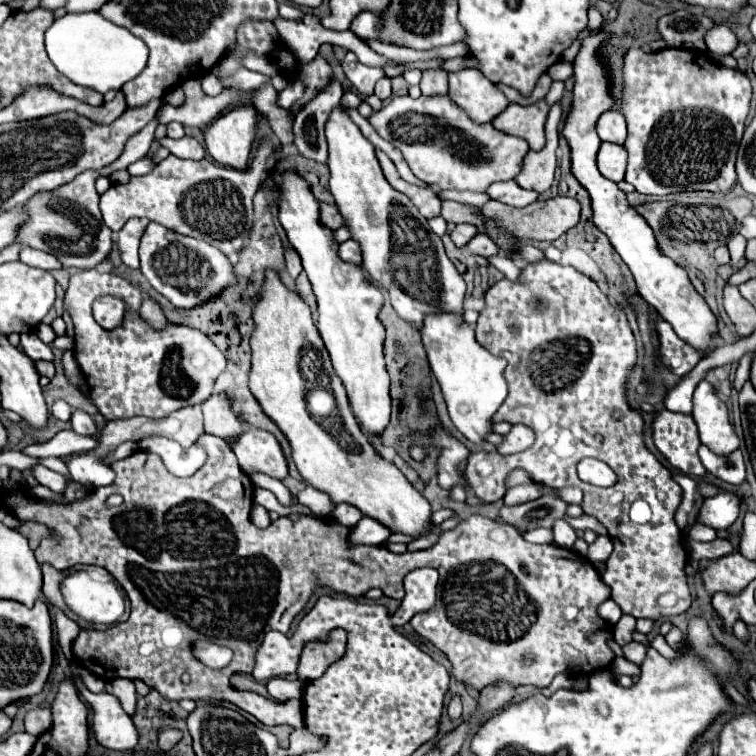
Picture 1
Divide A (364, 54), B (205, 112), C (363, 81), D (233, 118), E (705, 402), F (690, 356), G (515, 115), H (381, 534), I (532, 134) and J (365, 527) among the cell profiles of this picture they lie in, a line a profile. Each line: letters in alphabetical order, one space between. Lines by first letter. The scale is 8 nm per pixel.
A
B
C
D
E
F
G I
H J

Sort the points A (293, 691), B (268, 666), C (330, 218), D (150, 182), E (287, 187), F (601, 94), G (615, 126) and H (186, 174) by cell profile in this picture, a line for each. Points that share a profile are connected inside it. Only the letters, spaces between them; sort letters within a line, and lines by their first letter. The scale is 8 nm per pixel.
A
B
C
D H
E
F
G

